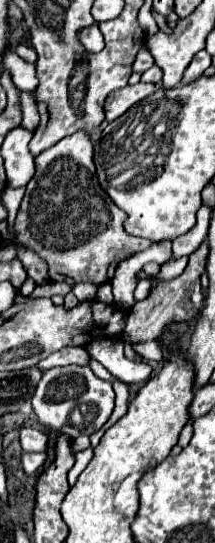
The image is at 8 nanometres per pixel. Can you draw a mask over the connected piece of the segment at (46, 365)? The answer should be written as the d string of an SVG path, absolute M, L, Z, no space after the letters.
M68 346L68 348L62 348L62 350L50 354L50 356L44 358L42 362L38 362L38 368L50 370L50 368L54 368L54 366L66 366L66 364L88 366L88 364L90 364L90 354L88 354L84 348L80 348L80 346L76 346L76 348Z

